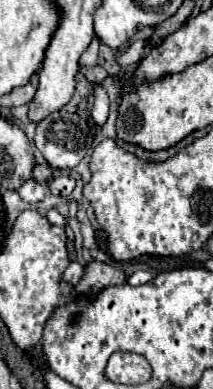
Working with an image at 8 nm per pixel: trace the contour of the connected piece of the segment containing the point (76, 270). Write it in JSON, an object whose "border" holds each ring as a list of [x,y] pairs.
{"border":[[[72,262],[72,264],[66,268],[66,272],[64,272],[64,280],[76,286],[76,284],[80,282],[82,274],[84,274],[84,266],[82,266],[82,264],[78,264],[78,262]]]}

